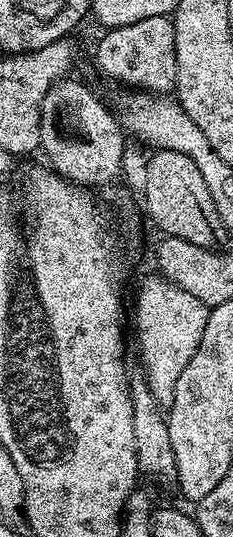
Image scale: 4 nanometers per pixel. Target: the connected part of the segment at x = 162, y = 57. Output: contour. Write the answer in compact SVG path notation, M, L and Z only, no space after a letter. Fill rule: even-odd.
M151 16L135 24L114 26L97 42L97 66L105 78L122 82L122 87L169 94L175 84L175 28L169 16Z

